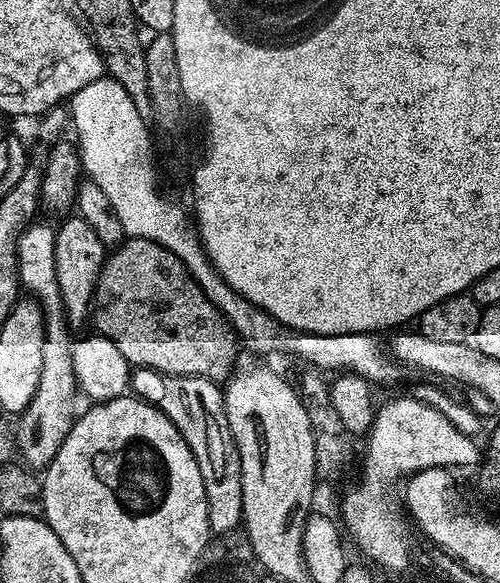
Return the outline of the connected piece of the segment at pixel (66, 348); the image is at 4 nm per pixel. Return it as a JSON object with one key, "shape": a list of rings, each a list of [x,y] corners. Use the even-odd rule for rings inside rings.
{"shape":[[[31,223],[26,226],[26,230],[18,237],[18,279],[23,290],[26,289],[31,298],[42,309],[42,322],[46,328],[46,338],[44,339],[44,352],[42,365],[40,367],[40,383],[36,389],[36,395],[32,397],[32,403],[17,418],[18,421],[18,437],[16,433],[16,447],[22,453],[21,460],[25,462],[31,470],[42,471],[46,466],[52,463],[52,459],[60,451],[60,447],[64,443],[64,439],[68,435],[68,431],[74,426],[76,420],[76,412],[74,413],[74,404],[80,398],[80,390],[78,388],[78,380],[72,363],[72,355],[74,354],[74,341],[70,337],[71,326],[68,324],[66,308],[62,302],[60,293],[60,283],[56,277],[56,239],[54,238],[56,229],[52,224],[38,225],[39,223]]]}

